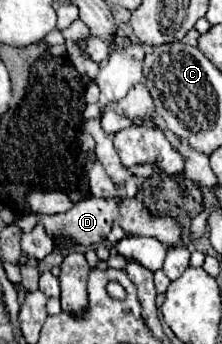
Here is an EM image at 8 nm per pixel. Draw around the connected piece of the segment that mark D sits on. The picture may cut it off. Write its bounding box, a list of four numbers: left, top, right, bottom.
[17,195,183,249]

